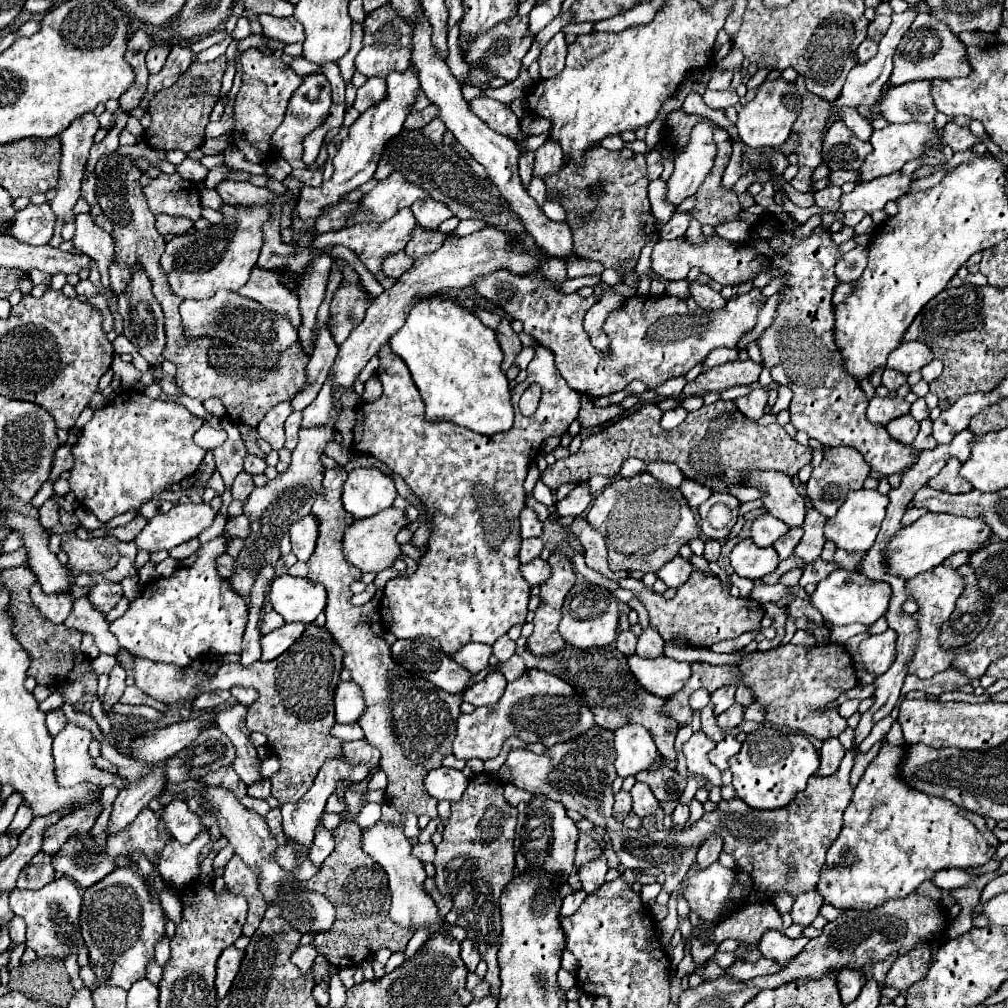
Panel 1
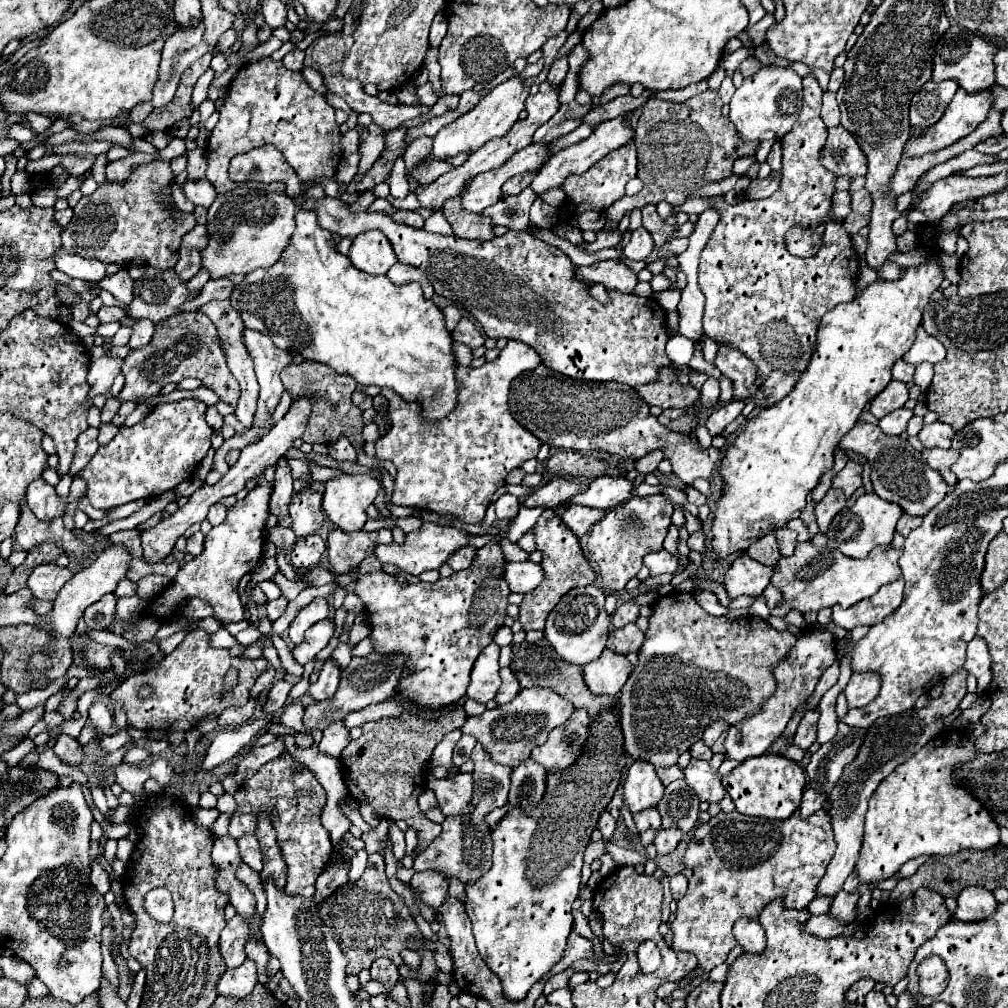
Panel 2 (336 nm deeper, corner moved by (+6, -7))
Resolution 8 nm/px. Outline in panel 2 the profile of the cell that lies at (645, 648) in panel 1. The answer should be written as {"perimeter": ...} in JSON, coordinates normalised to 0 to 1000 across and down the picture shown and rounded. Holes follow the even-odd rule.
{"perimeter":[[[626,617],[626,619],[620,619],[618,623],[606,625],[604,635],[602,635],[602,643],[620,651],[624,647],[634,647],[638,635],[640,635],[638,627],[632,623],[630,617]]]}

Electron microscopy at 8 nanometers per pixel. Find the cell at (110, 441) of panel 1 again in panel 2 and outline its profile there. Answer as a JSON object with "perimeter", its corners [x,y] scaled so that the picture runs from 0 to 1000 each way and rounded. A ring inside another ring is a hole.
{"perimeter":[[[184,395],[156,401],[138,421],[118,425],[116,433],[96,446],[78,472],[88,480],[86,494],[92,504],[108,506],[132,496],[150,496],[186,476],[209,444],[211,425],[203,419],[205,401]]]}

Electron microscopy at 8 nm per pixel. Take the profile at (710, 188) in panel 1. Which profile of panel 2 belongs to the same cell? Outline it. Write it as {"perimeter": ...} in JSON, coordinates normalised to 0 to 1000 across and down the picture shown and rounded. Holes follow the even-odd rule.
{"perimeter":[[[699,89],[693,95],[688,95],[680,101],[662,101],[662,99],[654,99],[654,97],[646,97],[634,115],[632,127],[630,127],[630,145],[632,145],[632,177],[638,181],[638,187],[632,194],[618,194],[616,198],[612,198],[608,204],[604,204],[604,208],[600,210],[602,218],[614,222],[616,216],[620,212],[624,212],[628,206],[638,206],[640,202],[652,202],[654,198],[662,198],[666,204],[676,204],[684,192],[688,192],[689,188],[693,188],[695,185],[703,183],[703,181],[715,181],[721,175],[725,175],[725,167],[727,161],[735,155],[749,155],[753,141],[751,139],[737,139],[733,137],[727,121],[723,117],[719,117],[715,113],[715,97],[711,89]]]}

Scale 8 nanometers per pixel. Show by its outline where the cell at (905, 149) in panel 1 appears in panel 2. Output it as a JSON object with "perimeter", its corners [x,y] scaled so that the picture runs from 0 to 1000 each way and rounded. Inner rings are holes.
{"perimeter":[[[951,87],[949,93],[947,93],[947,97],[943,99],[943,103],[939,105],[936,117],[928,125],[924,125],[916,135],[904,137],[904,141],[900,141],[898,155],[908,157],[908,155],[914,155],[914,153],[920,153],[920,151],[926,151],[926,149],[934,149],[938,145],[943,145],[945,141],[953,139],[955,135],[961,135],[979,117],[983,105],[985,105],[985,93],[983,93],[983,89],[971,89],[971,91],[963,93],[963,91],[957,91],[955,87]]]}

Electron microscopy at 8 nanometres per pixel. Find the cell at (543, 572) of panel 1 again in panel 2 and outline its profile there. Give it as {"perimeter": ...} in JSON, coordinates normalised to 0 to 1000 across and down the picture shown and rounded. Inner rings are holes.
{"perimeter":[[[517,558],[517,560],[501,560],[501,575],[507,587],[523,589],[525,585],[533,583],[539,575],[539,565],[531,558]]]}

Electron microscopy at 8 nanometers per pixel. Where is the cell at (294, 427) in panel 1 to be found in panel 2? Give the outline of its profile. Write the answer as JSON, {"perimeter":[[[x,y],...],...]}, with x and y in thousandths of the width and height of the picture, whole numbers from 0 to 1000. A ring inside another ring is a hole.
{"perimeter":[[[283,454],[277,456],[275,466],[273,466],[273,478],[271,478],[271,492],[269,492],[269,510],[275,512],[285,512],[285,502],[291,494],[291,474],[289,466],[283,460]]]}

